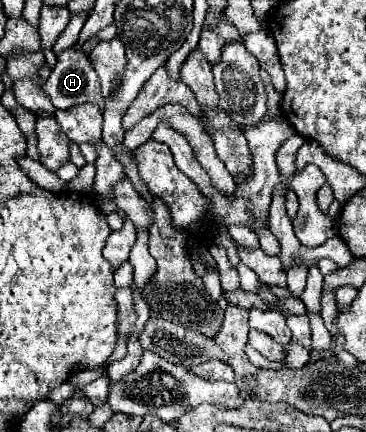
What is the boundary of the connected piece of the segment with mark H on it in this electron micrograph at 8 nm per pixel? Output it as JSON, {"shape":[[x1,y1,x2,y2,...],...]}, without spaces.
{"shape":[[80,46,60,52,58,62,44,82,44,92,56,108,72,108,76,104,92,102,104,112,104,96,100,92,98,74]]}

